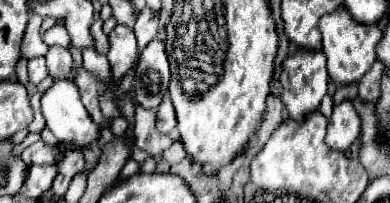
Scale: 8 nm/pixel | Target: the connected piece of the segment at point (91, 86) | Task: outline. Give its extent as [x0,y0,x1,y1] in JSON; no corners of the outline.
[75,69,109,123]

